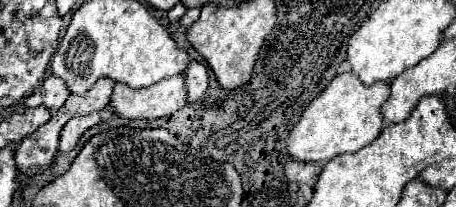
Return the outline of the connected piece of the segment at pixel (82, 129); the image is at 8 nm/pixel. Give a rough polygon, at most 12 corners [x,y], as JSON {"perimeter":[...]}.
{"perimeter":[[104,111],[70,119],[60,133],[60,153],[68,153],[78,139],[104,121]]}

